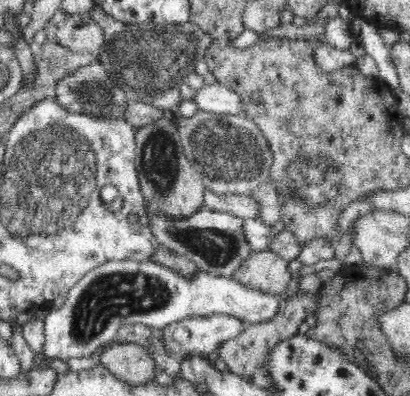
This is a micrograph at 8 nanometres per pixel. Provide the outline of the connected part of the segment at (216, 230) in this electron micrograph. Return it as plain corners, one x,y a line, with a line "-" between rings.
144,198
146,221
152,235
167,250
179,253
193,261
202,271
211,272
215,276
231,277
237,266
252,251
245,240
242,220
228,213
216,212
201,207
193,214
174,218
164,212
153,211
153,204

